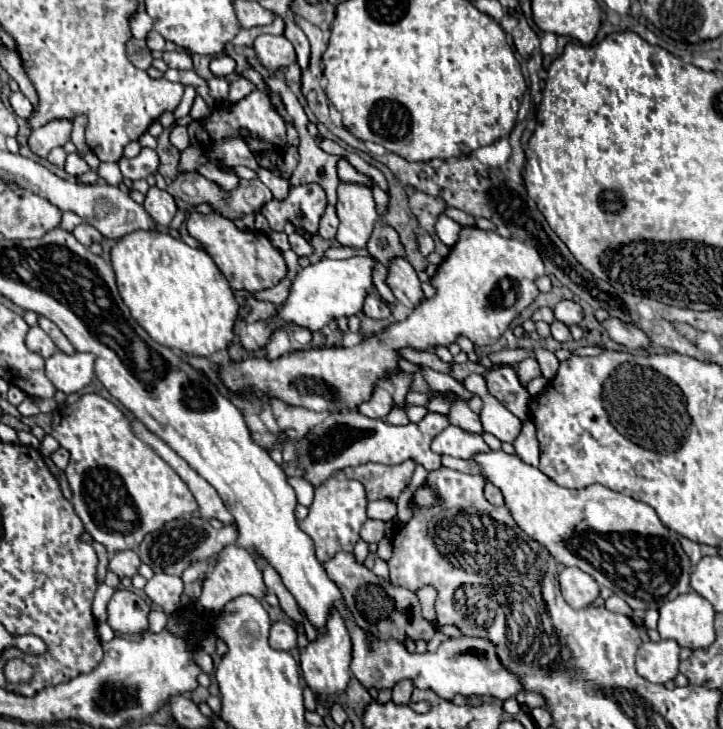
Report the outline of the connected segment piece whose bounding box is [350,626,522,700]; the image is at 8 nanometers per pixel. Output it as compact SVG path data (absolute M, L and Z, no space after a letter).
M352 626L352 674L366 686L392 688L396 682L410 678L416 688L430 688L440 698L452 700L456 694L462 696L494 696L500 700L508 700L516 696L516 692L522 692L520 680L500 664L500 658L496 656L496 646L490 640L476 638L476 636L460 636L460 638L448 638L444 640L436 652L426 654L410 654L404 644L396 640L378 642L378 640L366 640L366 632L358 626Z

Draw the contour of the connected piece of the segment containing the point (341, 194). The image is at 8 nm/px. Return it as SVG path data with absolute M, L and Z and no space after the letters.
M340 182L336 210L340 218L336 240L342 246L364 248L378 218L372 188L366 184Z

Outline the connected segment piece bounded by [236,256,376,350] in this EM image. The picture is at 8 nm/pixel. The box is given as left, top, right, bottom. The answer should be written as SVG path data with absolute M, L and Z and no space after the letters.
M352 256L348 260L318 260L306 268L302 268L292 282L288 300L278 308L276 316L264 322L244 322L246 308L240 310L240 322L236 324L236 336L246 348L258 348L264 346L270 338L270 334L278 326L286 324L298 324L308 330L320 330L330 320L336 320L340 316L352 316L362 310L362 302L368 296L368 292L374 288L372 272L374 272L376 260L366 256Z

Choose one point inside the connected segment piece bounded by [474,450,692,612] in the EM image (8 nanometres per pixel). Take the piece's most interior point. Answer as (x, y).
(620, 542)

